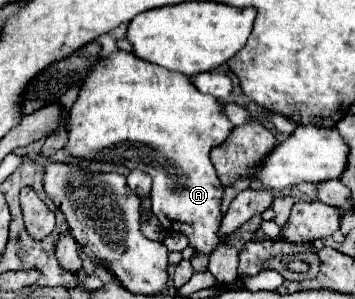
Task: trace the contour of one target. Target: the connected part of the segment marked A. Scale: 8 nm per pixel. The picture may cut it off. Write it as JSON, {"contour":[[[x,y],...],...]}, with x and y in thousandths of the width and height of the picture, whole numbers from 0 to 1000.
{"contour":[[[330,167],[313,187],[273,201],[251,227],[239,268],[228,274],[223,321],[200,355],[189,395],[194,468],[183,482],[183,502],[211,528],[341,548],[363,575],[386,562],[414,575],[431,595],[431,635],[425,635],[431,716],[448,729],[454,756],[470,776],[527,783],[532,816],[549,823],[555,843],[589,849],[617,816],[611,769],[628,729],[623,716],[628,629],[589,535],[589,502],[600,488],[617,488],[623,468],[645,455],[651,428],[656,415],[628,388],[623,341],[600,321],[566,314],[538,274],[538,261],[420,214],[386,194],[375,174]]]}

